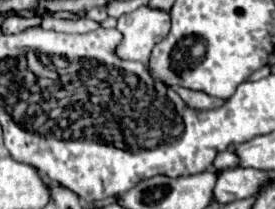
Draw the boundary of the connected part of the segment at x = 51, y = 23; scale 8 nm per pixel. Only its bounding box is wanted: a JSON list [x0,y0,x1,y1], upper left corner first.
[41,18,101,34]

